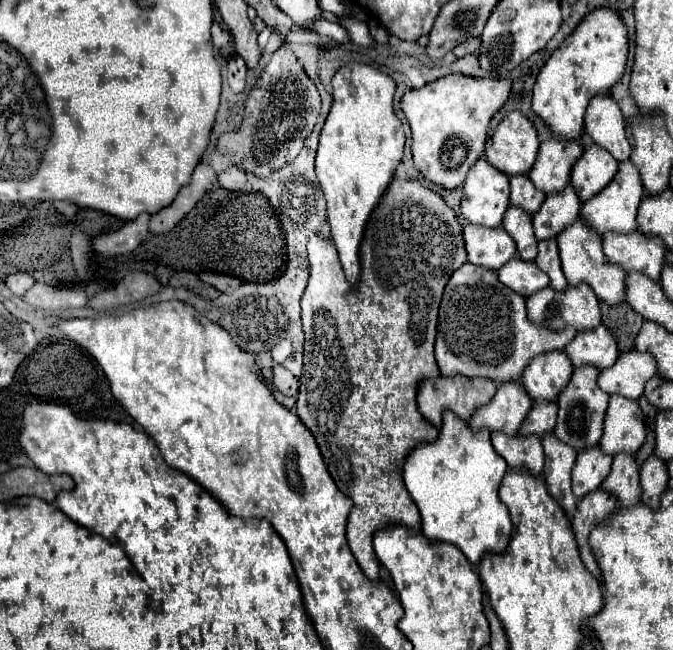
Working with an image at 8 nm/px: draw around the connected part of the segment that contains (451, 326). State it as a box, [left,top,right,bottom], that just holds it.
[435,263,575,383]

